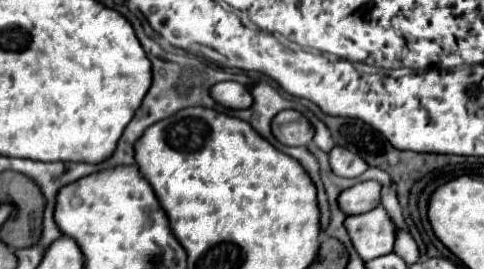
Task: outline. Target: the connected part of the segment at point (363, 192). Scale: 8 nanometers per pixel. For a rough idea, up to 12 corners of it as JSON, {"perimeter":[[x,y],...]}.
{"perimeter":[[376,180],[344,190],[338,204],[348,216],[364,214],[380,204]]}

